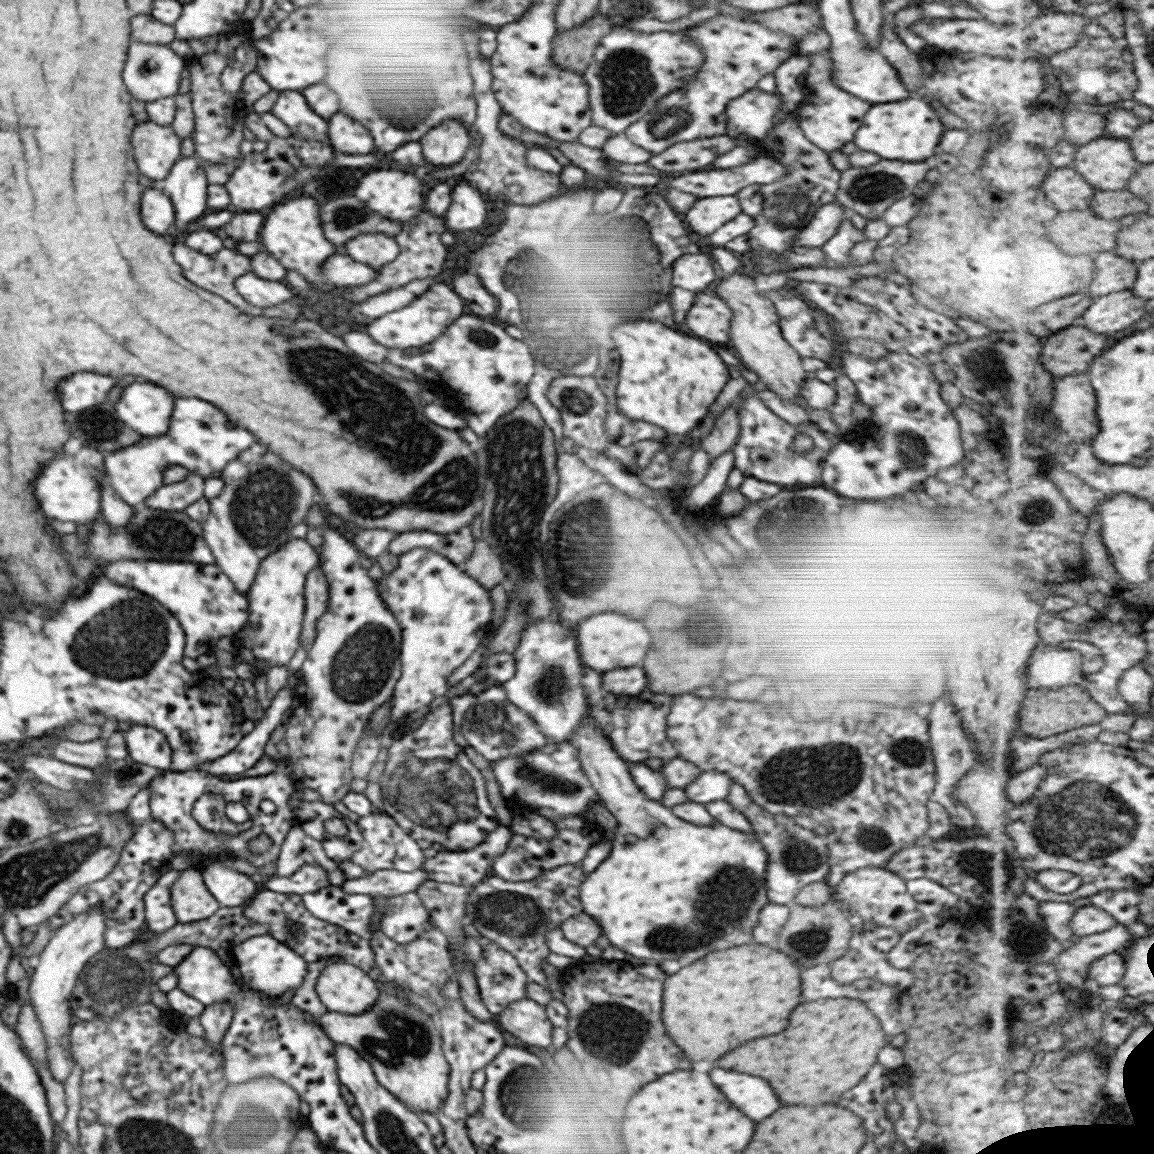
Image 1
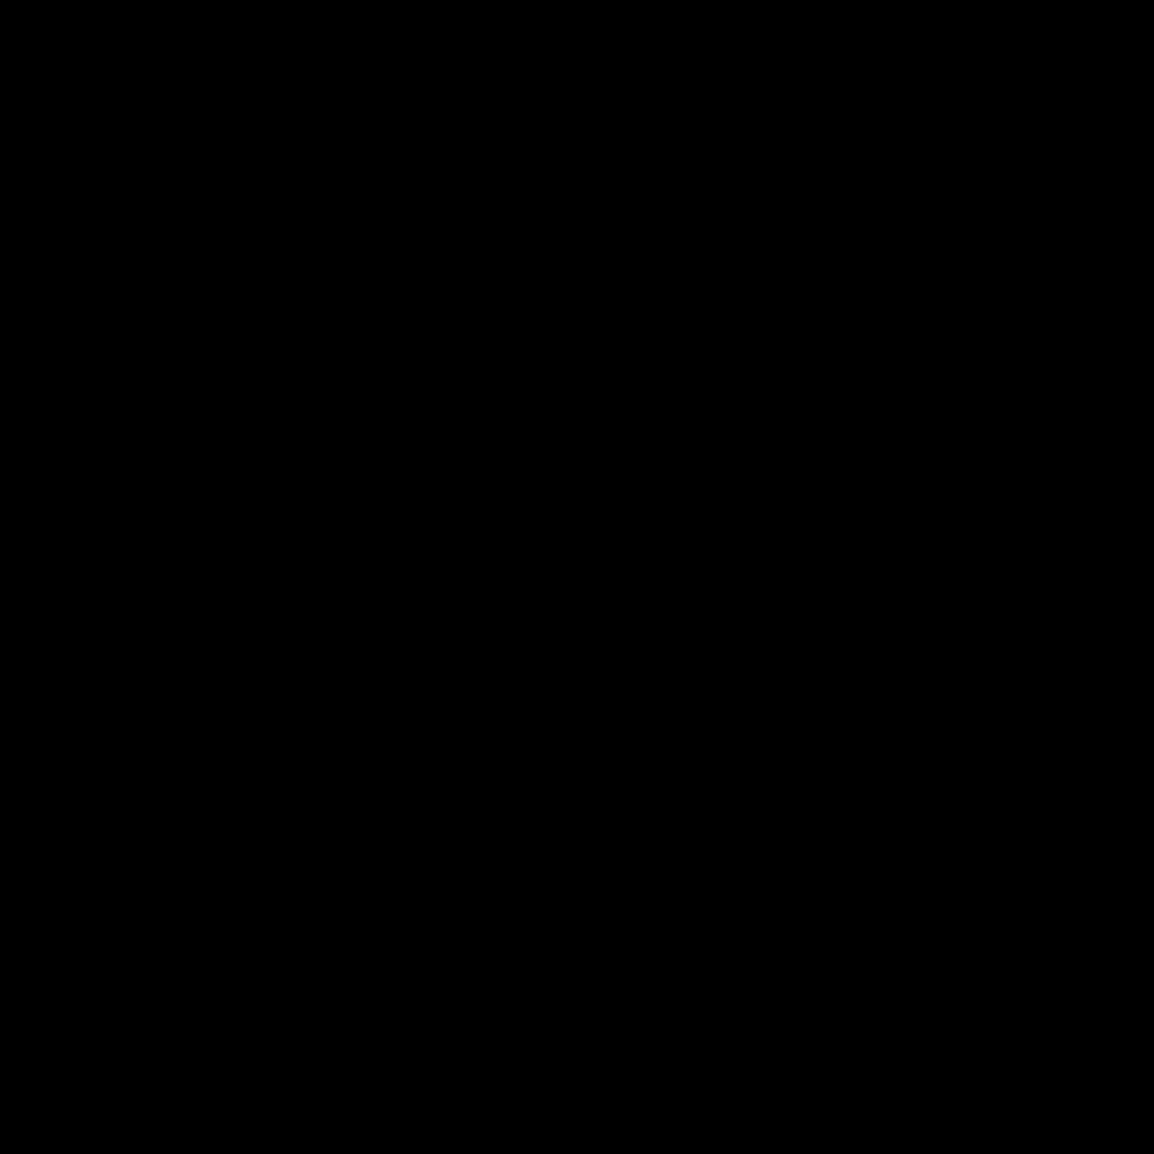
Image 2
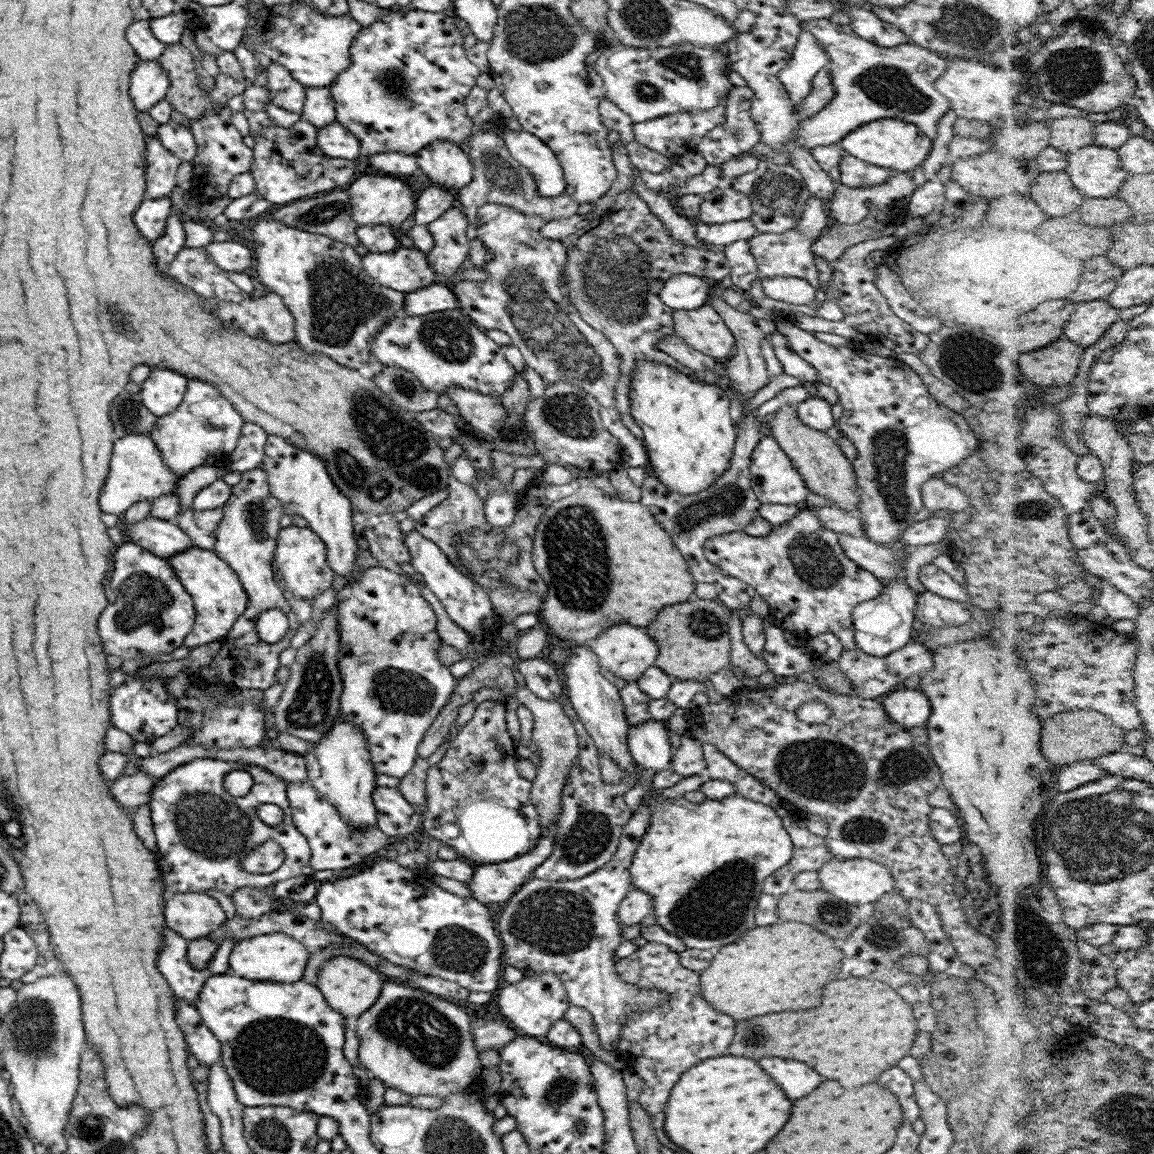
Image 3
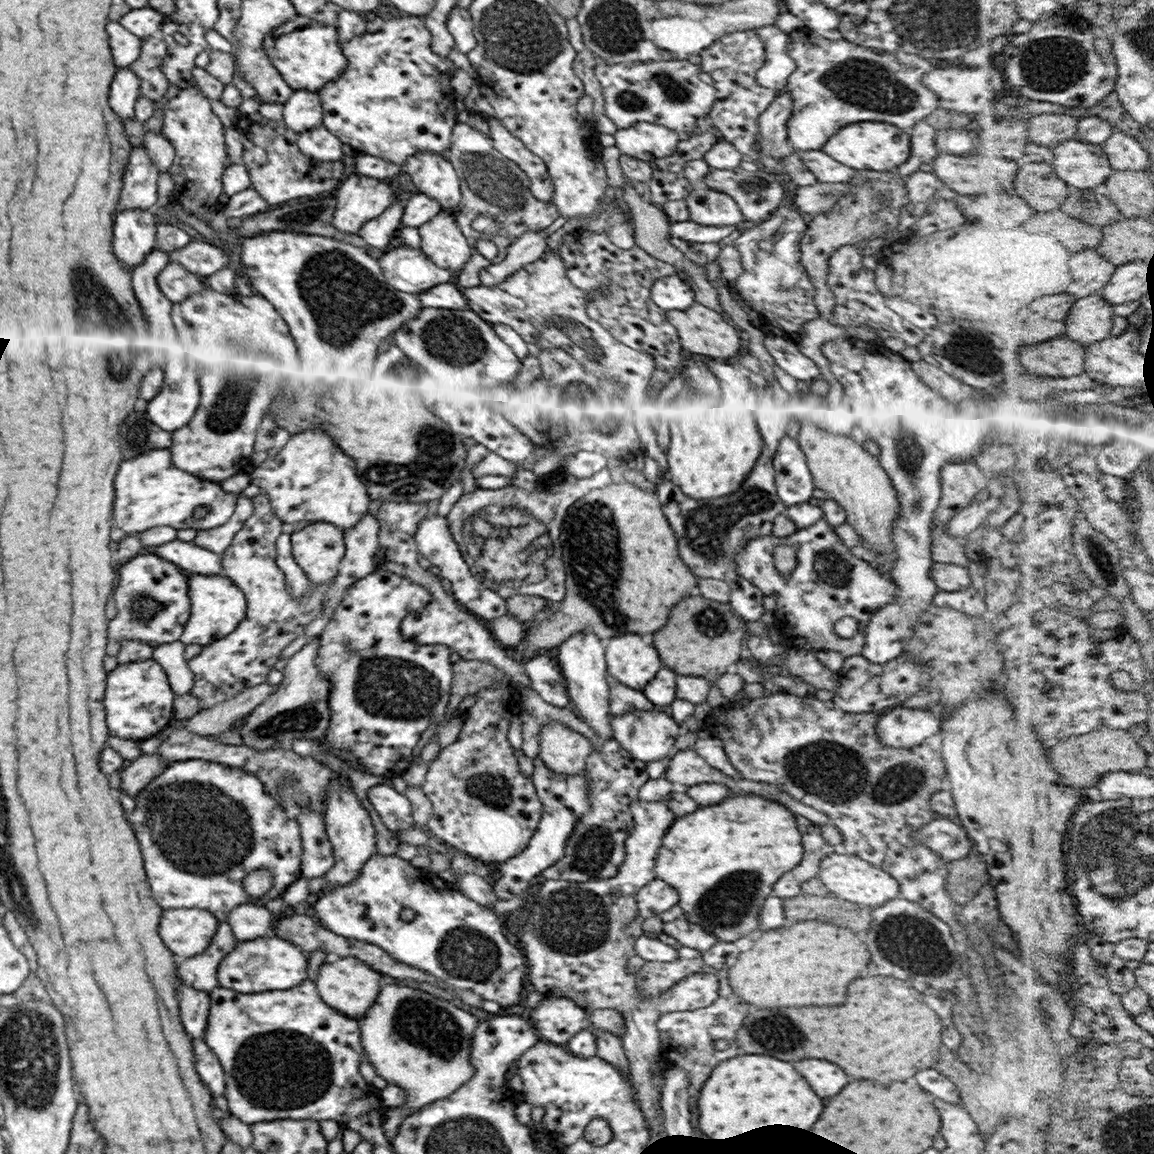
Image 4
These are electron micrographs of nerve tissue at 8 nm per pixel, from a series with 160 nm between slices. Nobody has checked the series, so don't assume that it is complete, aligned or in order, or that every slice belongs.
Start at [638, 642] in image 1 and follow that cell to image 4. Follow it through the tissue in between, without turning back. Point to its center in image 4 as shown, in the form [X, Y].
[629, 659]

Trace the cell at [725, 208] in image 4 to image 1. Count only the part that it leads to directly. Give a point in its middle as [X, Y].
[708, 214]

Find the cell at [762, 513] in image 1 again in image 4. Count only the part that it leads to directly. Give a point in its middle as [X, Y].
[825, 585]

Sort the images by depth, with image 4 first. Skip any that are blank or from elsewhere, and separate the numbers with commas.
4, 3, 1

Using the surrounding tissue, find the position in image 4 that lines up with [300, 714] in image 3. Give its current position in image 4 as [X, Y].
[293, 709]

